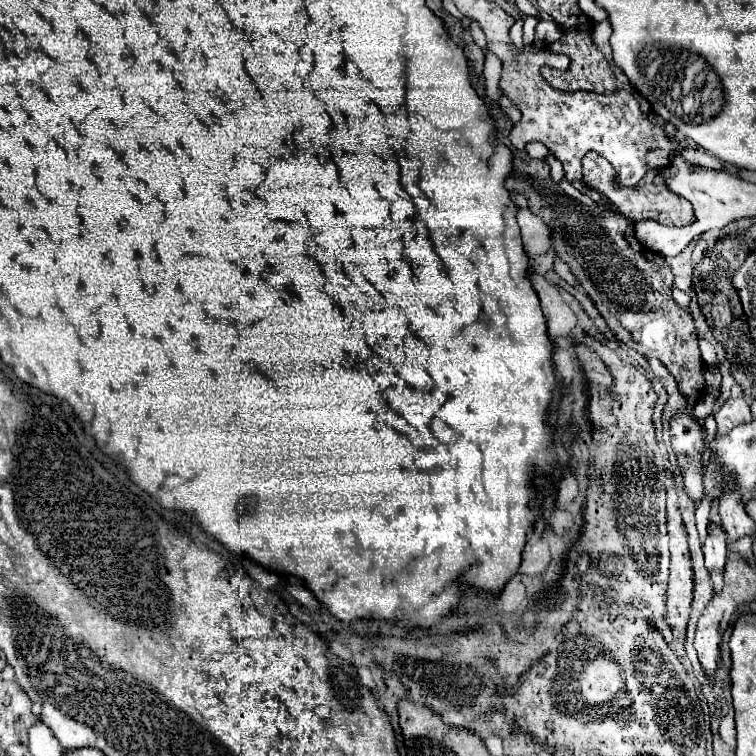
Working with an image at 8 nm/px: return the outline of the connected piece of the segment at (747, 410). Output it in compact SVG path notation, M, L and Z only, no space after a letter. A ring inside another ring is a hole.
M729 398L729 400L725 400L725 402L715 410L713 416L715 416L715 420L717 420L717 432L719 432L719 434L727 434L727 432L731 432L733 426L753 420L751 406L749 406L749 402L743 400L743 398Z

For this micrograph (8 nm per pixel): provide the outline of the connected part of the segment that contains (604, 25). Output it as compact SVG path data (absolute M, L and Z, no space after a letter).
M601 22L593 28L593 42L601 48L601 52L611 60L611 46L609 46L609 36L612 34L612 28L609 22Z

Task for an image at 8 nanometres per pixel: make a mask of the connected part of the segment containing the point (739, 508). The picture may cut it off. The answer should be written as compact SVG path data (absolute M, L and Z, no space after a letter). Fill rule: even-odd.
M739 494L719 498L719 516L721 516L721 528L725 530L729 544L737 542L743 536L755 538L755 522L747 518L747 512L739 502Z

